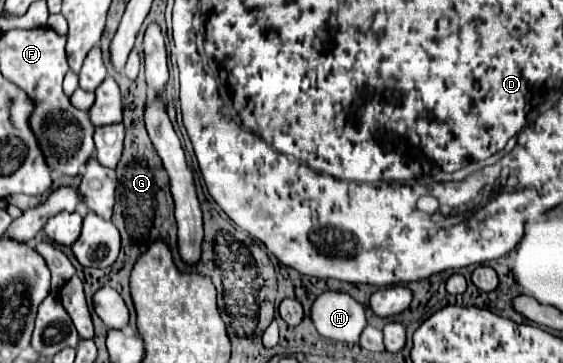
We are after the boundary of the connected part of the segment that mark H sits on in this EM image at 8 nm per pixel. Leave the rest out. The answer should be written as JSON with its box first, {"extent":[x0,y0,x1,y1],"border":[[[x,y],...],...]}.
{"extent":[310,291,366,343],"border":[[[324,291],[312,303],[310,319],[316,331],[326,339],[344,343],[358,343],[358,337],[366,325],[364,307],[340,291]]]}

